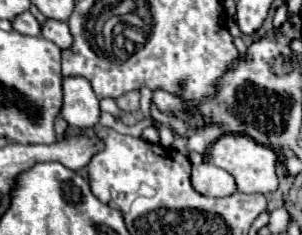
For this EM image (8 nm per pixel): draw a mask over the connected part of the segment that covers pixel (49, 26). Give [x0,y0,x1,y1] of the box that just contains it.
[42,19,72,49]

